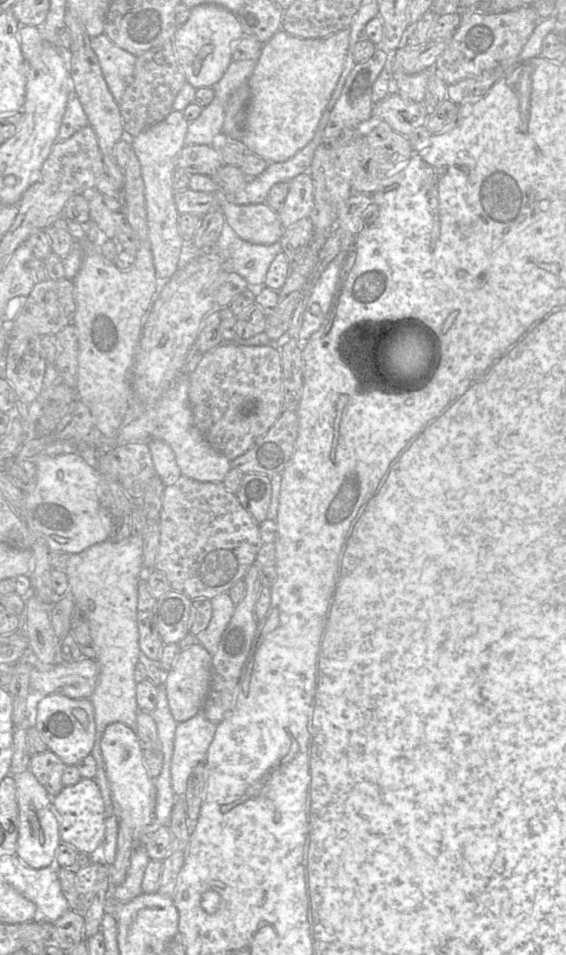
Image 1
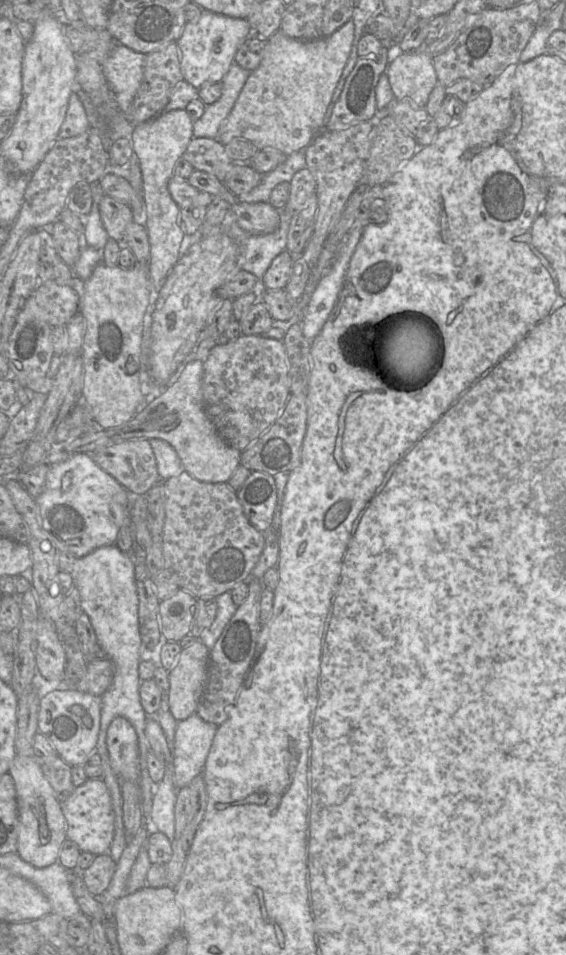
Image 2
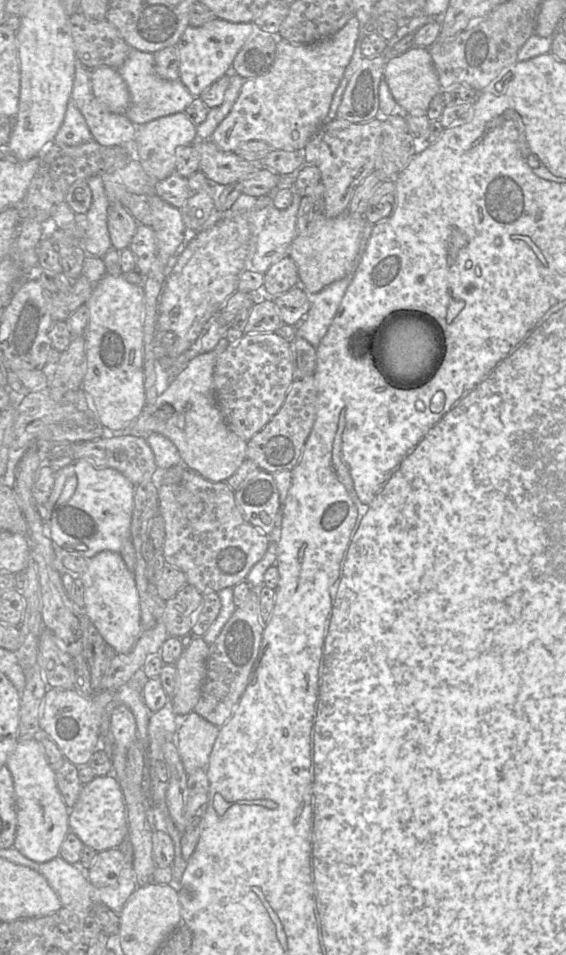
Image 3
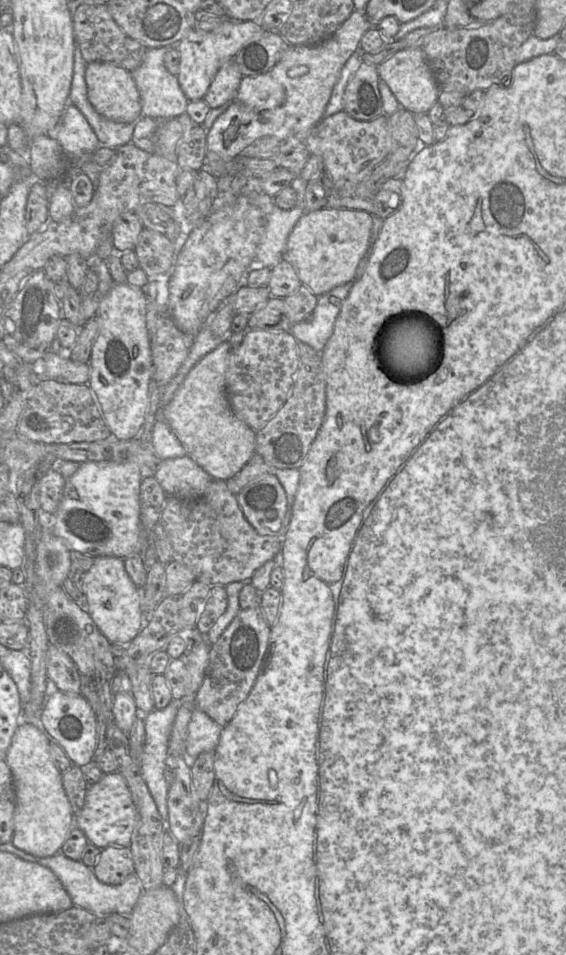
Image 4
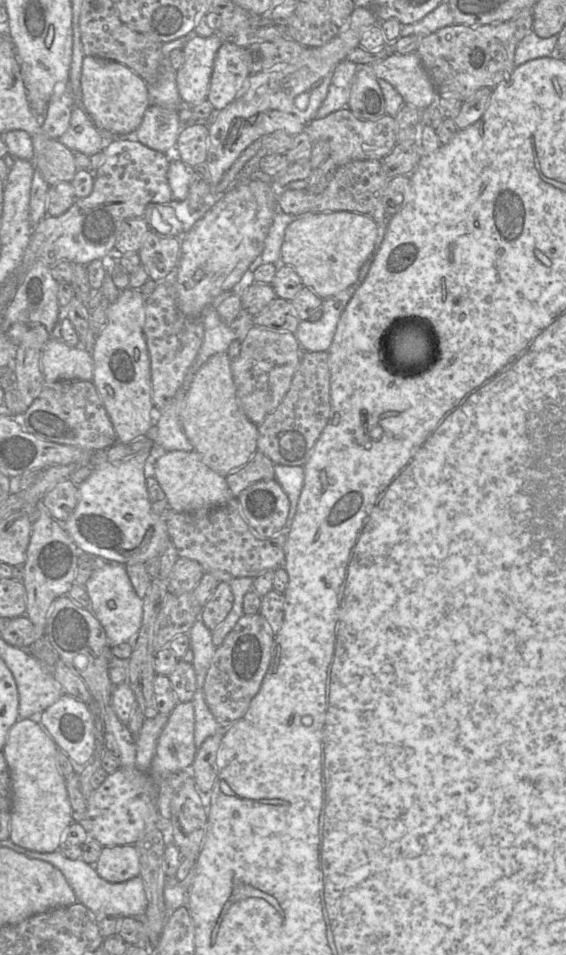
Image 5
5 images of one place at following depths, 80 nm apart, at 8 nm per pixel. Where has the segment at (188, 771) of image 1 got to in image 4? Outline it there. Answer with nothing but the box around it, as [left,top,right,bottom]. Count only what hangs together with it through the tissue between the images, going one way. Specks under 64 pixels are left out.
[186,707,221,760]

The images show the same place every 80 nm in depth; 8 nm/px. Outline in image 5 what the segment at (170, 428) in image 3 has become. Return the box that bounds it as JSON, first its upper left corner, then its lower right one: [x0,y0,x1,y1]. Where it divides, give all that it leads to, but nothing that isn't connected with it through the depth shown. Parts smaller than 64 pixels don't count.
[180,352,258,476]

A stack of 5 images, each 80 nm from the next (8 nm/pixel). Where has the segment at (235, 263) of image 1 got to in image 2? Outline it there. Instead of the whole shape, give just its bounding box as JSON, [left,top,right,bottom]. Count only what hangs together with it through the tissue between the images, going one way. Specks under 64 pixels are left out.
[220,209,292,280]

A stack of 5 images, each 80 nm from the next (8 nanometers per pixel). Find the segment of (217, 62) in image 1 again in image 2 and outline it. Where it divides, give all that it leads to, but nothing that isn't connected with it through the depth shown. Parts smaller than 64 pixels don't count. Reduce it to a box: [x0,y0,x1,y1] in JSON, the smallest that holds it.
[177,10,252,90]

